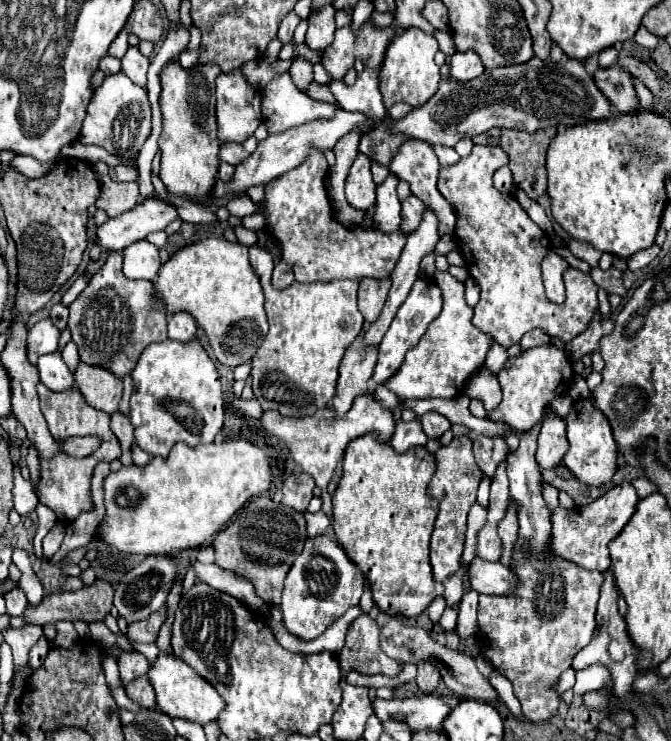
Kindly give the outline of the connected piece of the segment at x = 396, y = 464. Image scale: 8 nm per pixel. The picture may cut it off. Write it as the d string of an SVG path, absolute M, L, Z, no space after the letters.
M373 433L371 435L363 435L363 437L357 437L353 439L347 449L345 449L345 459L343 459L343 475L341 475L341 481L333 493L333 533L337 537L337 543L343 547L343 551L347 553L347 557L363 571L363 575L367 577L369 581L369 589L373 593L373 601L375 605L379 607L379 611L383 613L399 613L403 617L417 617L419 613L423 613L431 601L441 593L439 587L435 587L435 579L433 579L433 573L431 573L431 565L429 565L429 537L433 533L433 523L435 523L435 517L437 517L437 511L439 511L439 505L435 499L427 497L427 483L431 481L435 473L435 461L433 461L433 455L427 455L421 447L415 447L411 451L407 451L405 455L395 455L395 451L389 447L389 443L377 443Z

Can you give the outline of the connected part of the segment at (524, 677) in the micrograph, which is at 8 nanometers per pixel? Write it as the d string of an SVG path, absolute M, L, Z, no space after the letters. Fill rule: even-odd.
M539 423L521 435L519 447L507 457L511 501L515 503L519 521L519 537L509 565L517 577L517 585L511 595L479 595L478 628L483 655L511 681L523 717L529 721L547 721L559 709L561 699L555 691L559 675L571 667L575 653L595 633L595 609L603 575L587 571L573 561L563 561L563 557L555 557L547 549L551 543L551 509L543 499L543 477L535 463L537 433ZM523 543L529 543L529 553L523 551Z

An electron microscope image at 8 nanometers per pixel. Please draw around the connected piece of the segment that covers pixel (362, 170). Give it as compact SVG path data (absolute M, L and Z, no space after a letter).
M359 155L347 175L345 197L353 209L367 211L375 203L375 183L371 177L371 159L367 155Z

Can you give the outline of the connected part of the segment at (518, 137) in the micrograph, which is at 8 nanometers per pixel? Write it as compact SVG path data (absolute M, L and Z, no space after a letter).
M555 127L539 129L535 133L523 133L513 129L505 129L501 133L499 147L509 155L513 181L531 199L539 199L547 191L545 153L555 133Z

